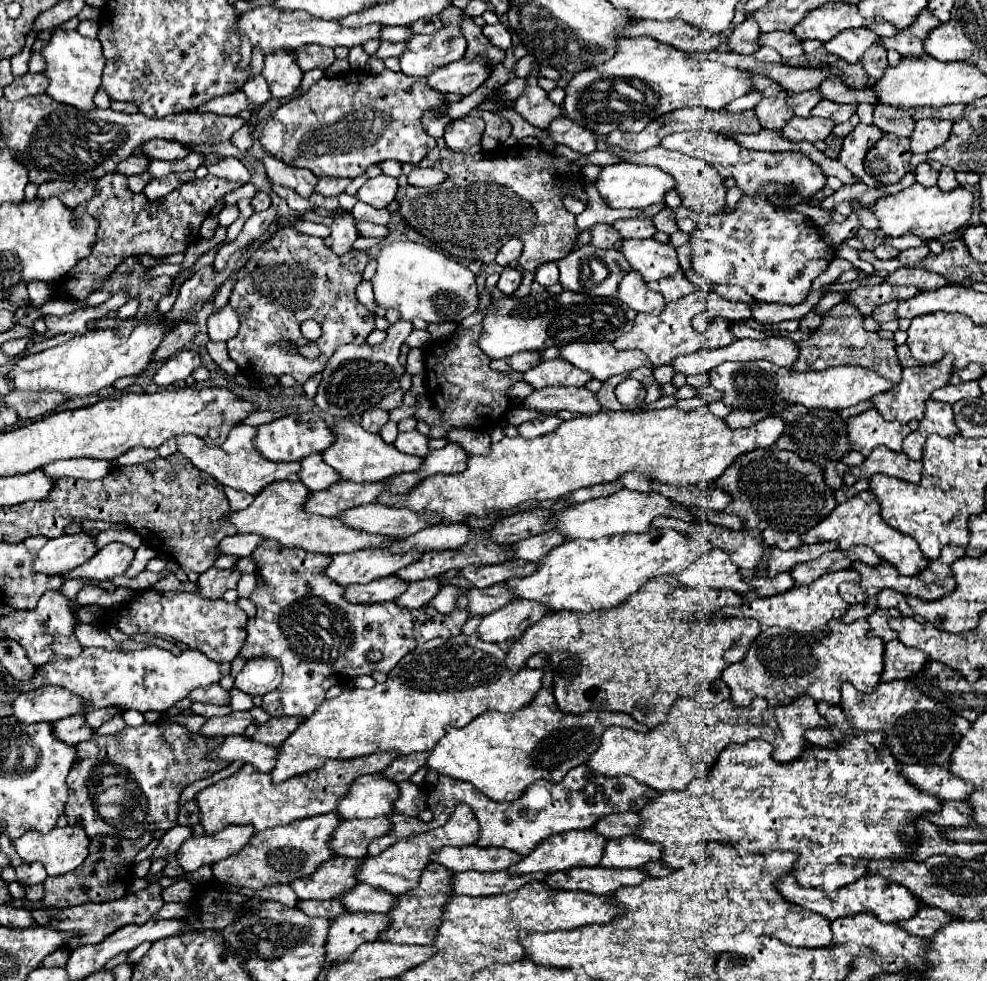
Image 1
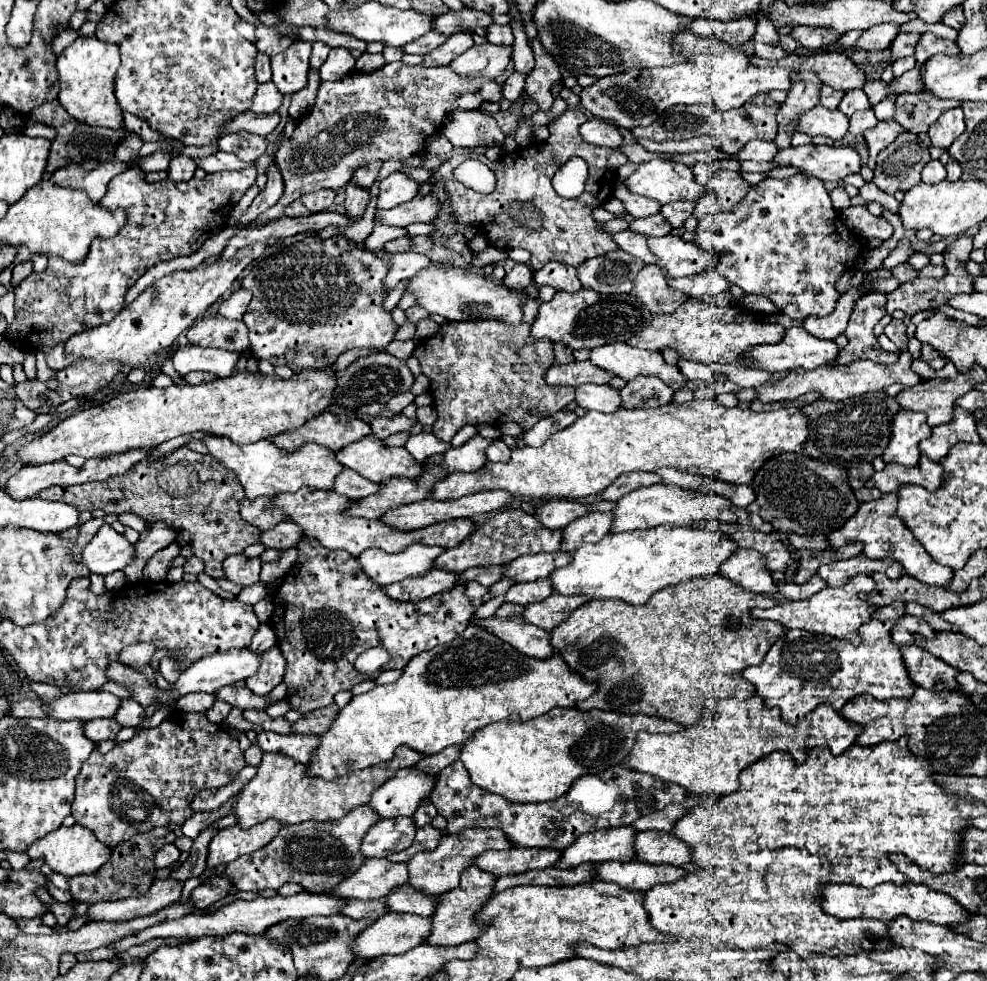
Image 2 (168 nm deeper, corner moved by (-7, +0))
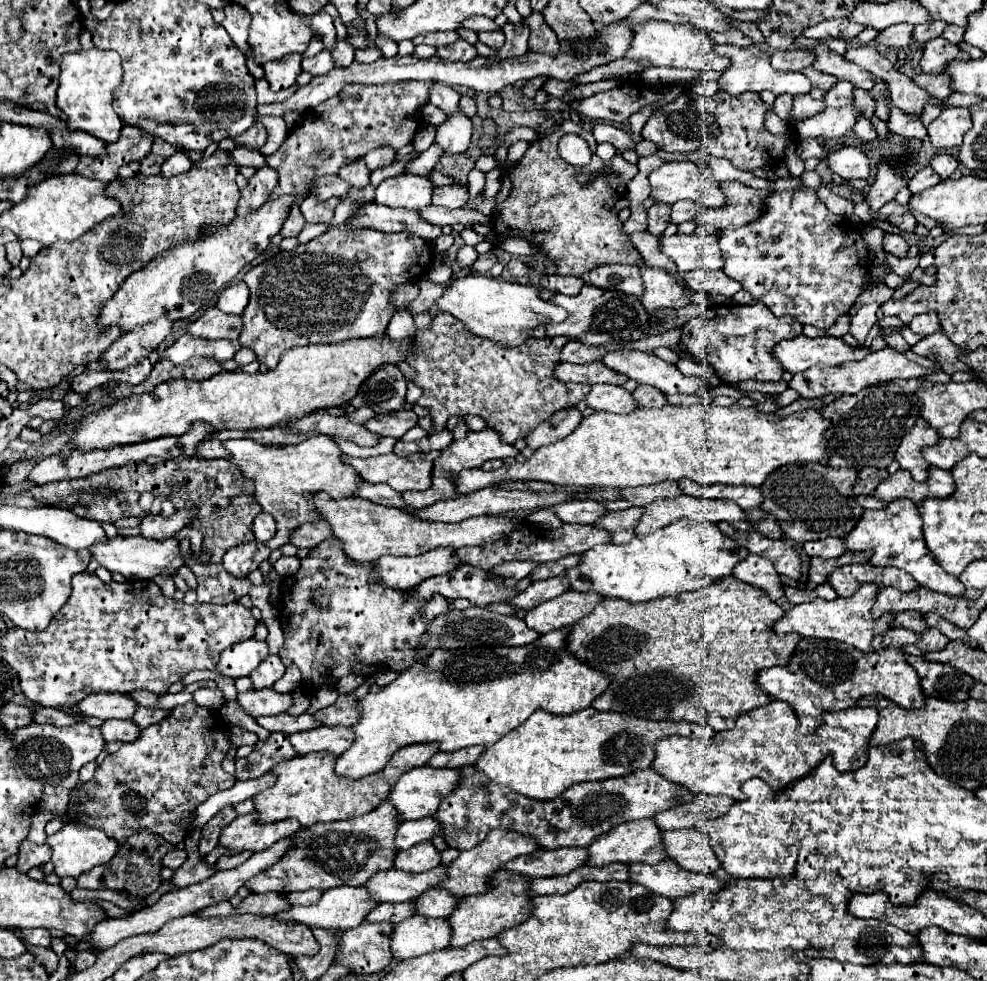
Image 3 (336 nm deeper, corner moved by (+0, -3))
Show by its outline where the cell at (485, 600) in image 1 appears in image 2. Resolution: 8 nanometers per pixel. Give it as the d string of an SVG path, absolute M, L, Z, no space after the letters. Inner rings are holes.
M540 579L540 581L532 581L532 583L514 583L504 593L504 601L516 603L516 605L526 605L526 603L546 599L550 593L552 593L552 587L548 585L548 579Z

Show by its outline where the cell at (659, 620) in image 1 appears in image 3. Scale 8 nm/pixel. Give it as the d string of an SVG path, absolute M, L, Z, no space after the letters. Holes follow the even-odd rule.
M733 576L711 586L665 596L649 602L631 604L625 600L605 598L595 612L581 618L569 632L567 648L581 662L613 676L607 692L601 694L593 708L615 710L647 720L675 720L709 724L717 732L735 726L737 716L773 702L757 684L757 674L771 666L789 664L799 636L779 636L773 626L783 618L783 608L767 598L761 588L741 582Z

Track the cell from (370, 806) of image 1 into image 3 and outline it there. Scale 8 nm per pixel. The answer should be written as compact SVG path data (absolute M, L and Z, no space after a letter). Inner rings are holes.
M431 766L413 768L399 778L399 782L393 786L387 800L397 808L401 820L419 820L425 816L433 816L437 812L441 800L457 788L457 784L459 784L457 780L461 780L461 770L457 770L457 768L431 768Z

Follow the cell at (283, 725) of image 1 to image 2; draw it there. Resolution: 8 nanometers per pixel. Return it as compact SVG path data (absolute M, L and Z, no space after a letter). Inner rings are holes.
M328 705L324 709L316 709L308 715L302 715L296 723L292 723L292 733L300 733L300 735L320 735L324 733L324 729L328 729L330 721L334 721L338 713L336 705Z

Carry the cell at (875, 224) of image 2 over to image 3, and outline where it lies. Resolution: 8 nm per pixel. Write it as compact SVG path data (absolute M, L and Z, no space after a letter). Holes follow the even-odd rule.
M883 234L883 246L885 246L885 252L897 256L897 258L907 258L907 252L909 252L909 244L899 236L899 234Z

